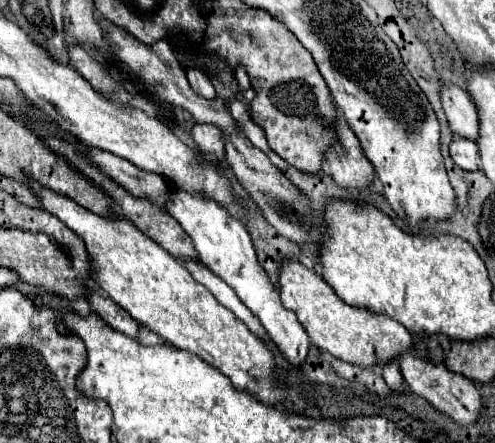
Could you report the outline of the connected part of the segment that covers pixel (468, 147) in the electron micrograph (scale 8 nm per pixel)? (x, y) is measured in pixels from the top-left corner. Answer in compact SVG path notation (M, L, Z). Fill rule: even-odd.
M454 140L450 144L450 156L452 160L466 172L476 172L478 166L478 146L476 142L468 142L468 140Z

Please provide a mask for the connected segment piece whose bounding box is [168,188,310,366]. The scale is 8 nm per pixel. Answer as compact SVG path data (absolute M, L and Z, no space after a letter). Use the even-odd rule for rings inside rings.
M178 188L172 192L172 202L168 204L168 212L188 232L204 266L210 268L216 276L220 276L238 294L238 298L264 324L270 338L278 344L280 352L288 358L288 362L294 366L300 366L308 354L308 346L310 346L308 334L298 322L296 314L282 306L278 288L270 282L266 270L260 266L252 238L248 230L244 228L244 224L240 220L232 220L230 214L218 202L206 200L198 194L196 196L186 194L184 190L178 190Z

